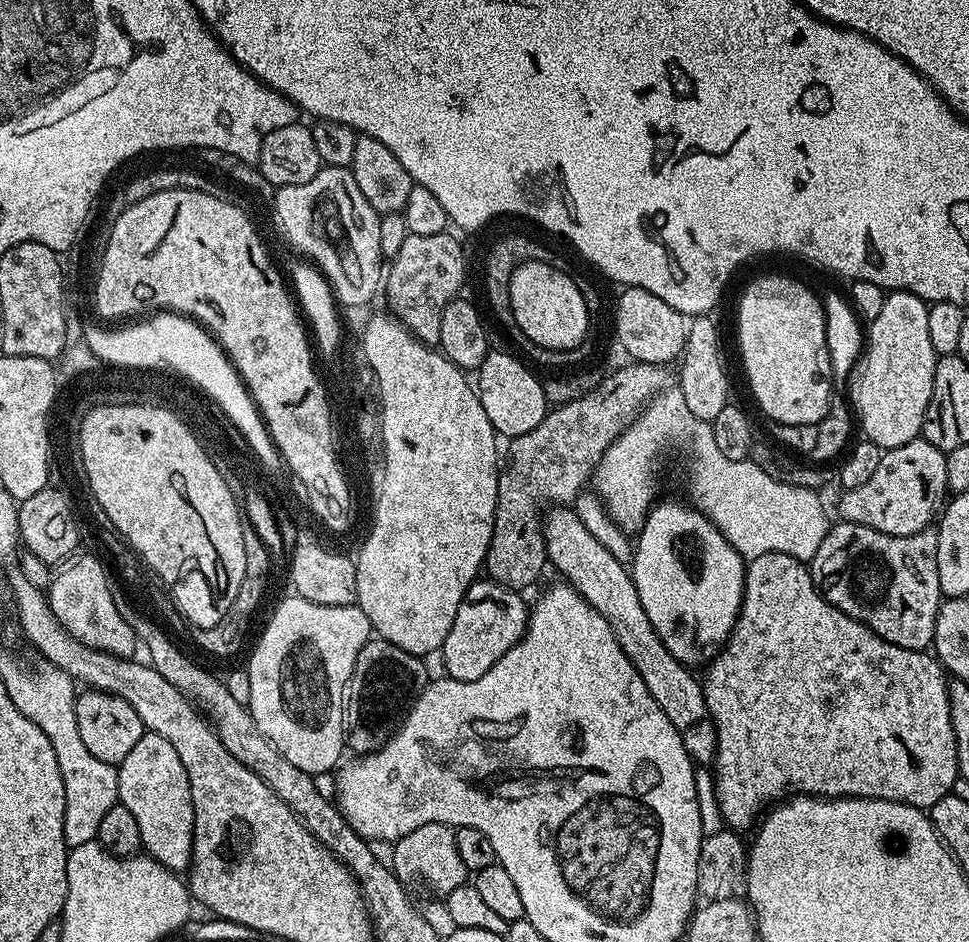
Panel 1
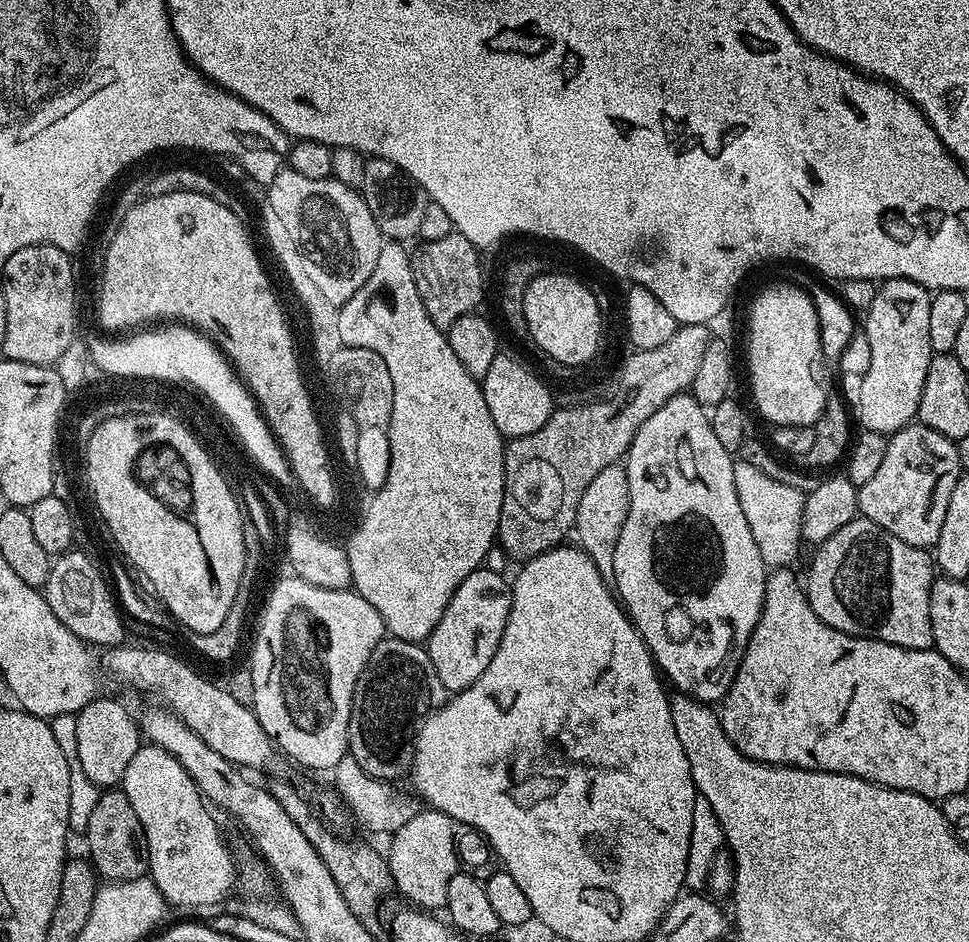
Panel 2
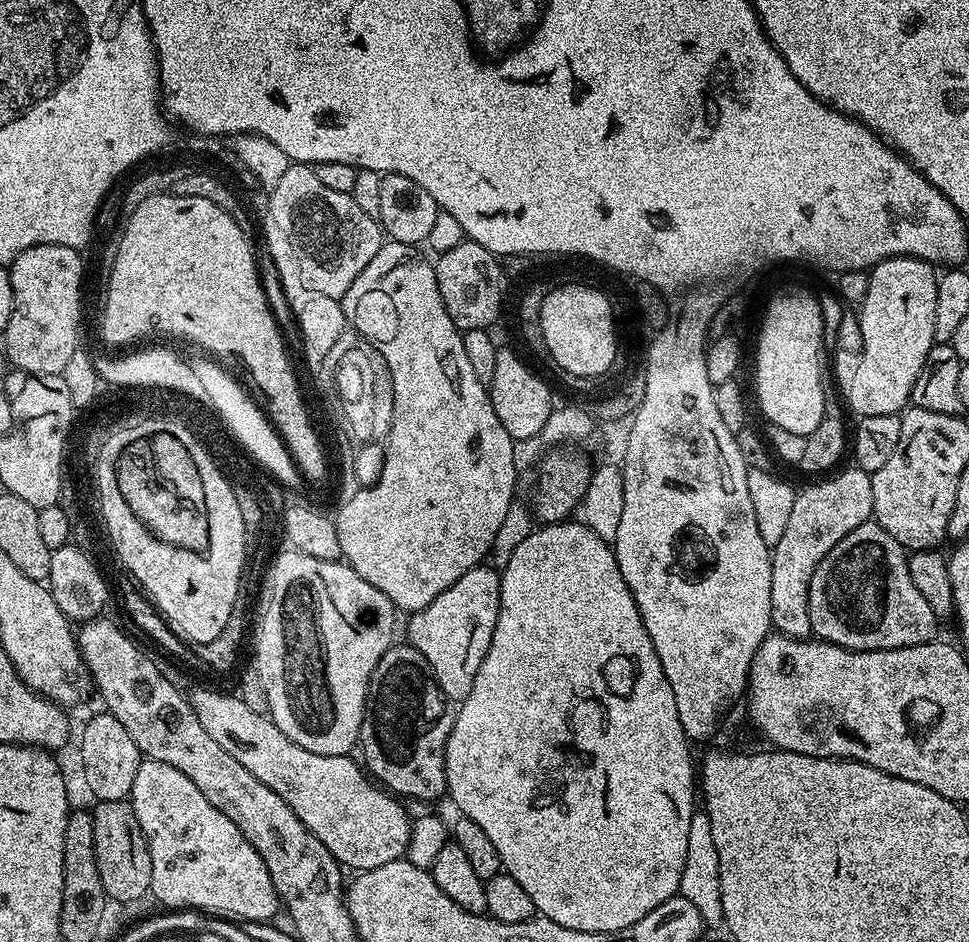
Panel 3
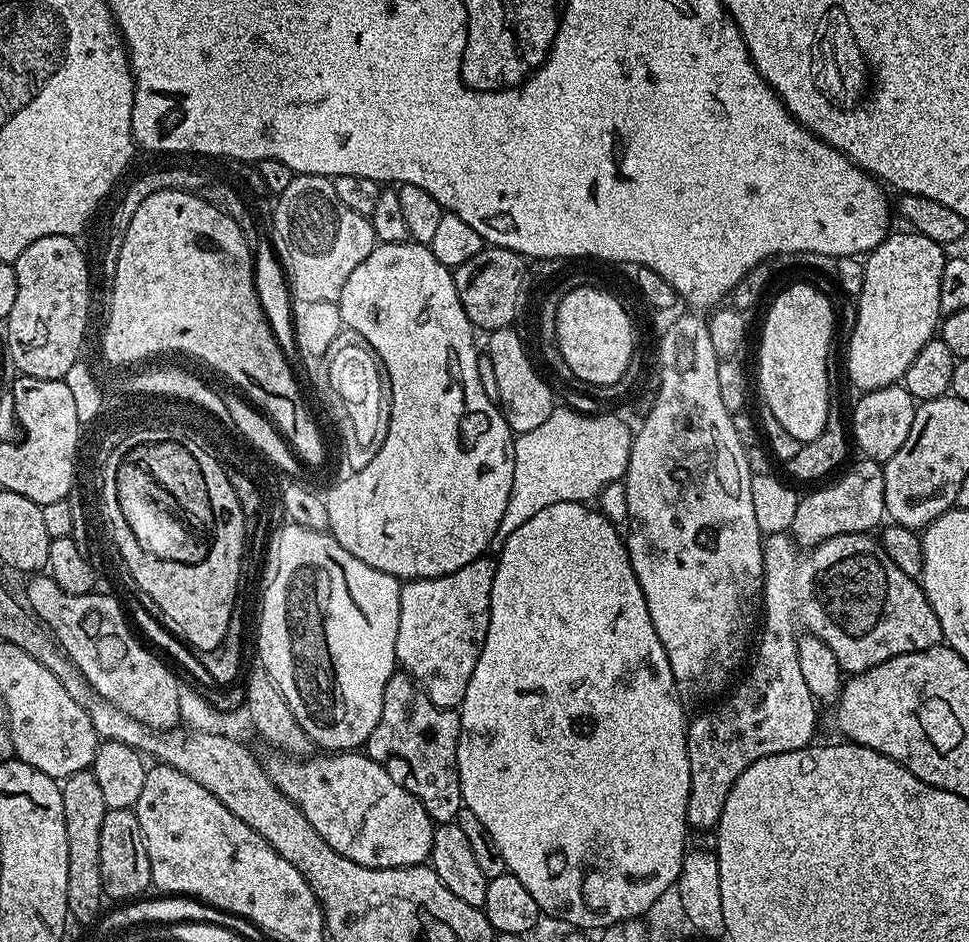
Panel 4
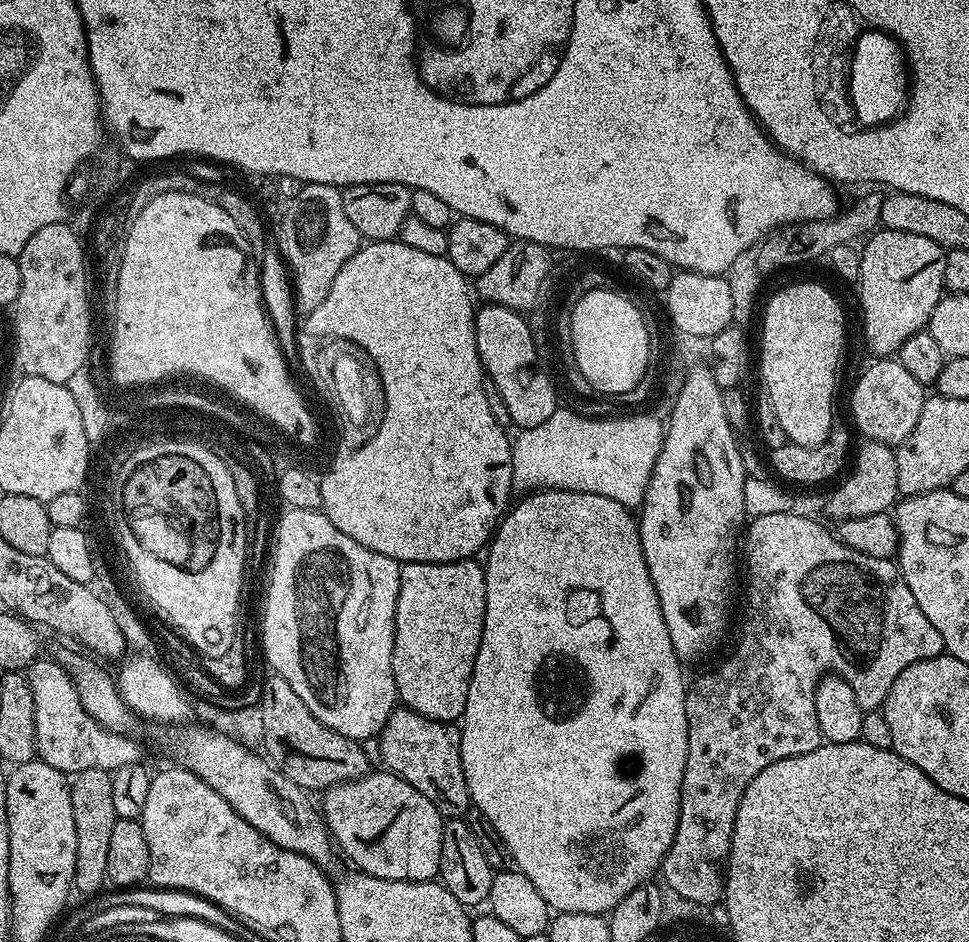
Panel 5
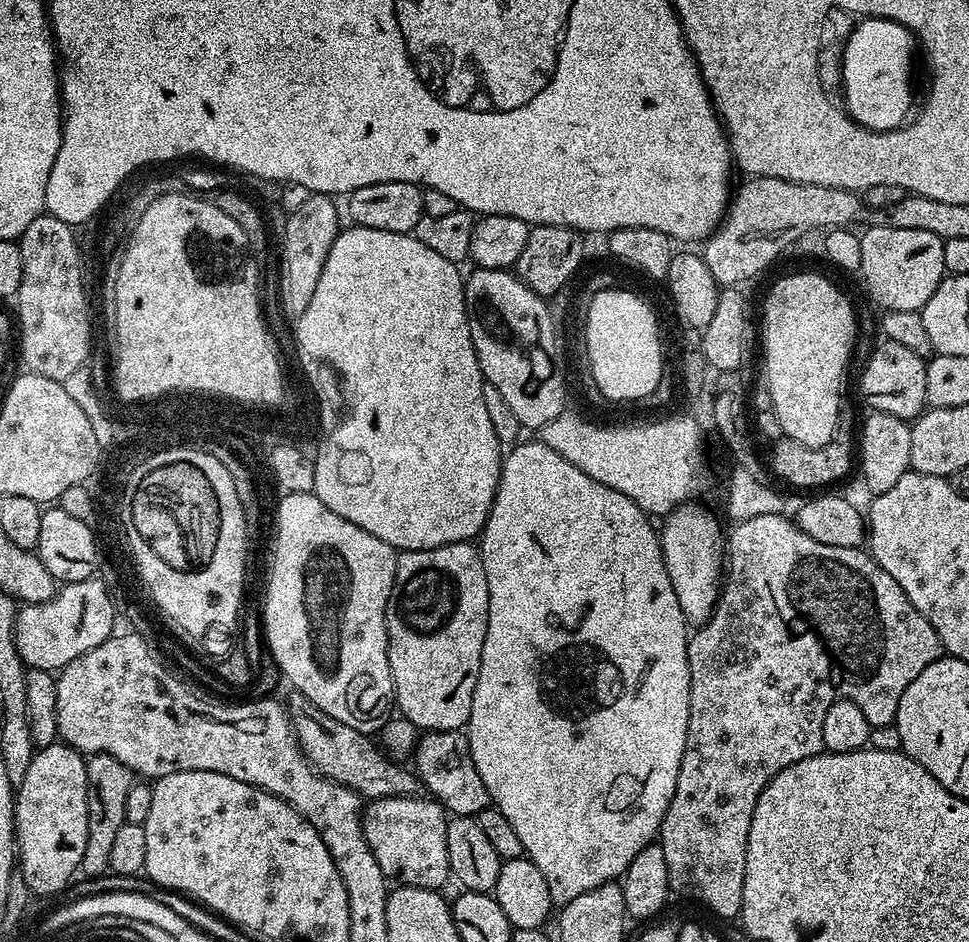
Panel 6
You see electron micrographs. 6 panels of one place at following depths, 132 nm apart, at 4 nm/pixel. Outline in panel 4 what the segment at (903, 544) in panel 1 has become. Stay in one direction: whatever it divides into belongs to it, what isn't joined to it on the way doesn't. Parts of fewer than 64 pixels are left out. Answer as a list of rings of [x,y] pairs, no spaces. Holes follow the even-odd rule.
[[[779,532],[767,537],[764,540],[764,591],[762,593],[762,624],[765,624],[765,628],[764,633],[760,636],[760,645],[756,648],[756,661],[753,662],[752,669],[748,672],[748,677],[737,686],[736,693],[725,704],[720,704],[717,708],[712,708],[709,712],[702,713],[696,721],[691,721],[688,724],[688,757],[690,758],[689,829],[715,829],[722,814],[722,806],[726,802],[726,794],[730,794],[730,786],[734,786],[738,774],[742,774],[742,770],[746,770],[746,766],[758,762],[758,758],[766,758],[770,754],[782,754],[790,750],[807,748],[813,743],[812,735],[816,732],[816,708],[818,708],[818,704],[817,701],[813,700],[810,690],[806,690],[806,682],[802,682],[802,670],[798,670],[798,650],[796,649],[798,631],[796,632],[796,619],[800,619],[808,627],[805,629],[811,635],[822,638],[822,642],[826,642],[826,646],[830,646],[830,650],[834,650],[834,658],[838,658],[841,669],[848,674],[865,672],[895,656],[910,654],[918,650],[930,650],[937,647],[944,638],[942,626],[938,626],[938,618],[934,614],[934,610],[930,606],[923,588],[920,587],[913,577],[902,574],[902,570],[898,570],[898,566],[894,566],[894,562],[890,562],[890,557],[886,555],[886,550],[881,546],[879,539],[875,535],[862,532],[842,534],[838,538],[830,538],[826,542],[822,542],[817,548],[811,549],[807,554],[802,554],[801,549],[796,541],[792,539],[791,535]]]

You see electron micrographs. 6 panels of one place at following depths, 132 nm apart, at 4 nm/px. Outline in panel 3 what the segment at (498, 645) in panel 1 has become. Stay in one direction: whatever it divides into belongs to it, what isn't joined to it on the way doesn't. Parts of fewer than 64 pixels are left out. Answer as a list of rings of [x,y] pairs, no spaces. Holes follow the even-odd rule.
[[[482,563],[466,570],[466,574],[462,574],[462,578],[458,578],[450,590],[442,590],[442,594],[438,594],[430,606],[407,617],[407,643],[416,648],[422,658],[426,658],[437,688],[444,691],[449,701],[459,702],[470,694],[478,666],[482,666],[482,658],[486,658],[486,650],[490,650],[499,609],[500,572]]]

